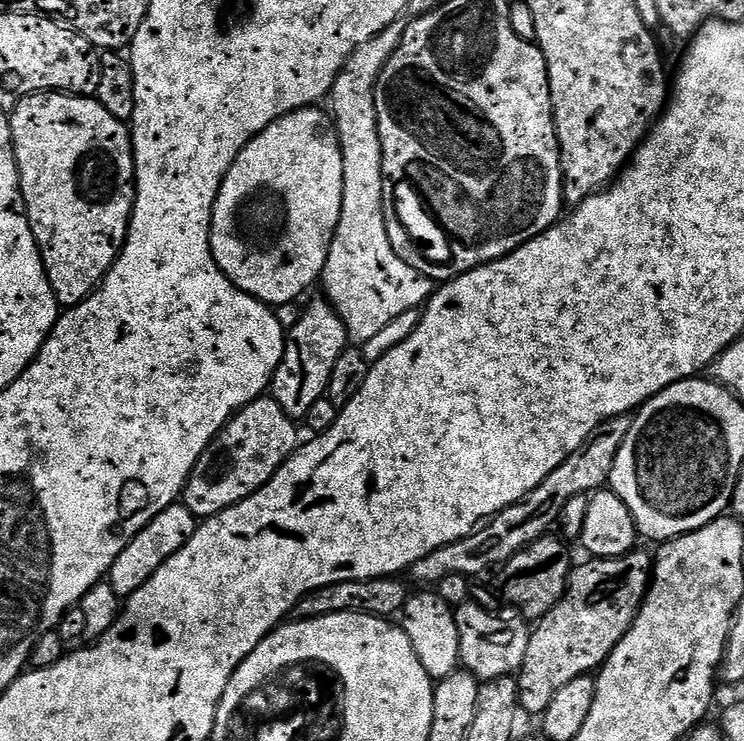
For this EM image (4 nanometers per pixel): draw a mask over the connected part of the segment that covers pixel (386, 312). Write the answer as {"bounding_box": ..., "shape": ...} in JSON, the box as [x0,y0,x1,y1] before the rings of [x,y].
{"bounding_box":[323,19,434,342],"shape":[[[403,19],[390,22],[382,34],[370,38],[348,59],[344,71],[338,74],[330,93],[330,115],[340,135],[344,189],[342,214],[332,240],[328,261],[324,267],[323,295],[342,318],[349,337],[363,342],[374,338],[394,318],[428,303],[434,282],[414,266],[402,262],[390,244],[384,217],[384,175],[382,174],[382,142],[378,138],[376,113],[376,79],[404,37]]]}

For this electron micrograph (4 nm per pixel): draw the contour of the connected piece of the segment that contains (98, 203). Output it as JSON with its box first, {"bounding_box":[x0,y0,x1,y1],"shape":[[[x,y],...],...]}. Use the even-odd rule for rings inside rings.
{"bounding_box":[10,92,136,309],"shape":[[[54,92],[51,94],[37,94],[25,96],[18,102],[18,106],[10,113],[12,125],[12,149],[16,155],[16,165],[20,175],[20,197],[24,199],[24,211],[28,213],[28,221],[36,244],[40,248],[40,257],[48,275],[50,286],[56,295],[57,304],[65,309],[76,307],[87,300],[104,282],[104,277],[112,268],[112,263],[120,256],[124,249],[124,240],[128,236],[128,221],[132,219],[132,205],[136,202],[136,163],[132,157],[132,138],[130,128],[125,121],[114,118],[110,110],[106,110],[95,98]]]}

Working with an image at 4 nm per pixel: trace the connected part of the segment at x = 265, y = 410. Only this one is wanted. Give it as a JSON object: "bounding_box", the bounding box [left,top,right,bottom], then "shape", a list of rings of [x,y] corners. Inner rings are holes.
{"bounding_box":[182,398,298,518],"shape":[[[261,398],[241,408],[198,458],[184,485],[182,502],[197,518],[216,516],[250,498],[291,458],[298,447],[297,421],[287,416],[271,398]]]}

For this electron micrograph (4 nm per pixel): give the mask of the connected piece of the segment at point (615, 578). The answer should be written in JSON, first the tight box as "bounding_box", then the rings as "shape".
{"bounding_box":[518,551,653,714],"shape":[[[640,551],[615,560],[588,558],[585,564],[573,567],[564,597],[531,629],[530,646],[526,646],[526,658],[518,673],[523,711],[543,714],[566,682],[595,673],[614,646],[622,642],[652,583],[653,557]]]}

